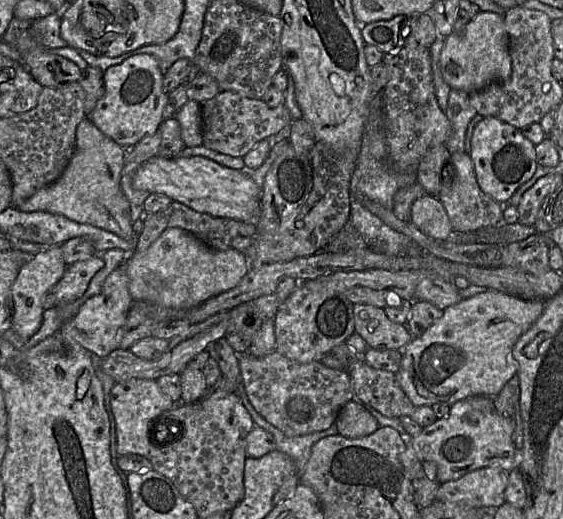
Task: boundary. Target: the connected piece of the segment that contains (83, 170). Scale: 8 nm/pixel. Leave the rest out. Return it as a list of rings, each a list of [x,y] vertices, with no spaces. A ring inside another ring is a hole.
[[[86,117],[77,126],[76,148],[61,177],[38,190],[17,209],[23,212],[46,211],[63,215],[75,222],[112,232],[124,240],[137,241],[137,235],[132,230],[130,203],[120,185],[124,165],[125,148],[103,134]]]

